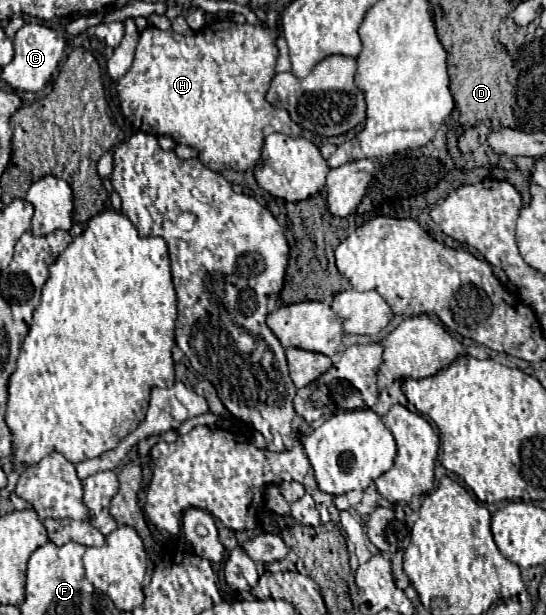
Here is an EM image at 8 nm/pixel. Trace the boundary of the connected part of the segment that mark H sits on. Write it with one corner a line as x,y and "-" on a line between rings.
213,20
191,36
183,36
173,30
159,30
155,26
145,28
139,36
131,70
117,82
121,110
133,126
153,136
171,136
177,144
195,146
199,150
199,160
215,172
221,172
225,166
239,172
255,168
267,134
281,132
287,136
299,136
299,126
289,118
289,114
275,108
265,98
275,76
279,56
275,40
279,38
281,28
231,22
233,20

